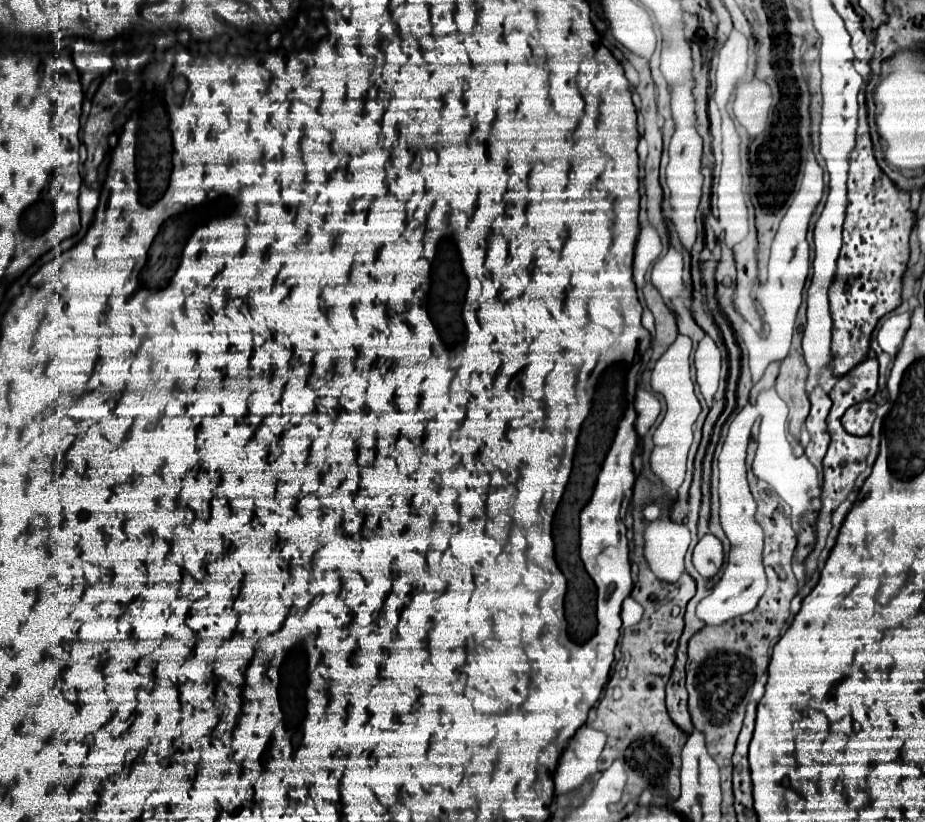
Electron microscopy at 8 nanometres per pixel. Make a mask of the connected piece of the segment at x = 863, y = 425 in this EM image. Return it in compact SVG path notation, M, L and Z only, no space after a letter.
M862 401L862 403L852 405L844 413L842 425L852 435L868 435L874 419L876 419L876 403L874 401Z

